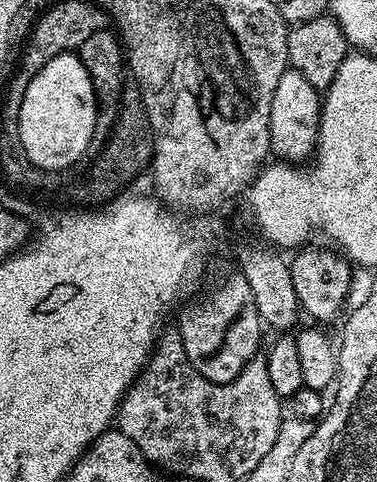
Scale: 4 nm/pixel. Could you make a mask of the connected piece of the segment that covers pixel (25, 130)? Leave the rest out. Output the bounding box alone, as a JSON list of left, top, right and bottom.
[19,52,97,172]

